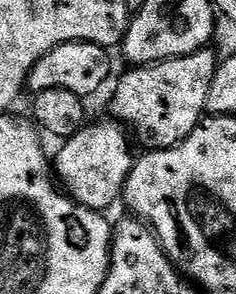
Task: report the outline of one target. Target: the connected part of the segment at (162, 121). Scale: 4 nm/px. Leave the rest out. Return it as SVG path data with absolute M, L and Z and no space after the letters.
M202 49L162 63L134 66L117 83L112 118L128 128L145 149L174 147L202 122L218 62L219 55L213 49Z

